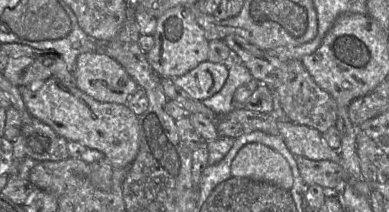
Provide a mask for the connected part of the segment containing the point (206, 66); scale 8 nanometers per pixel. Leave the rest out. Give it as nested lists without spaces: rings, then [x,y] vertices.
[[[206,60],[187,74],[174,78],[173,82],[189,97],[202,102],[222,89],[228,75],[229,69],[224,63]]]

